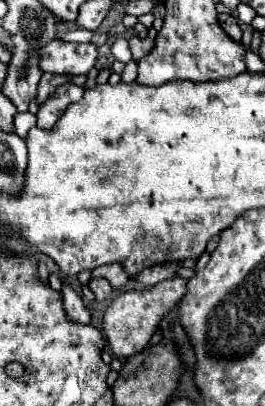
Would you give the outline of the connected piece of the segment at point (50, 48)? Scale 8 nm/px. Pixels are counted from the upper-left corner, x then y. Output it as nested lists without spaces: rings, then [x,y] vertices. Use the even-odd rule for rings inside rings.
[[[62,39],[50,41],[40,49],[40,69],[58,75],[86,75],[98,59],[94,43],[66,43]]]

